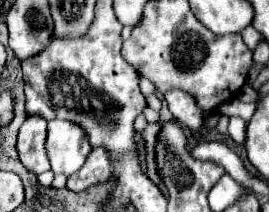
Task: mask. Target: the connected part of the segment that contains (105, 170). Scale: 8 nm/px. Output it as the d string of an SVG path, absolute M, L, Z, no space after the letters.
M93 149L85 161L85 165L73 173L67 179L67 189L71 191L83 191L91 185L97 183L105 183L111 175L111 163L109 163L109 155L103 149Z

